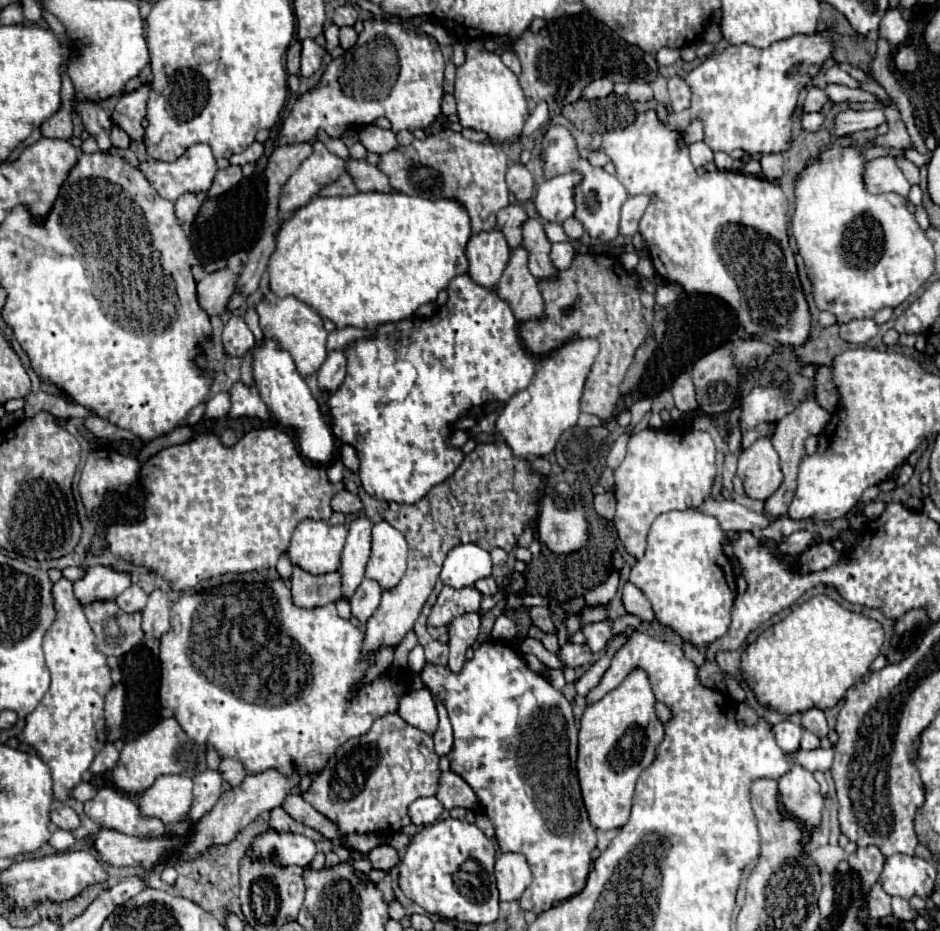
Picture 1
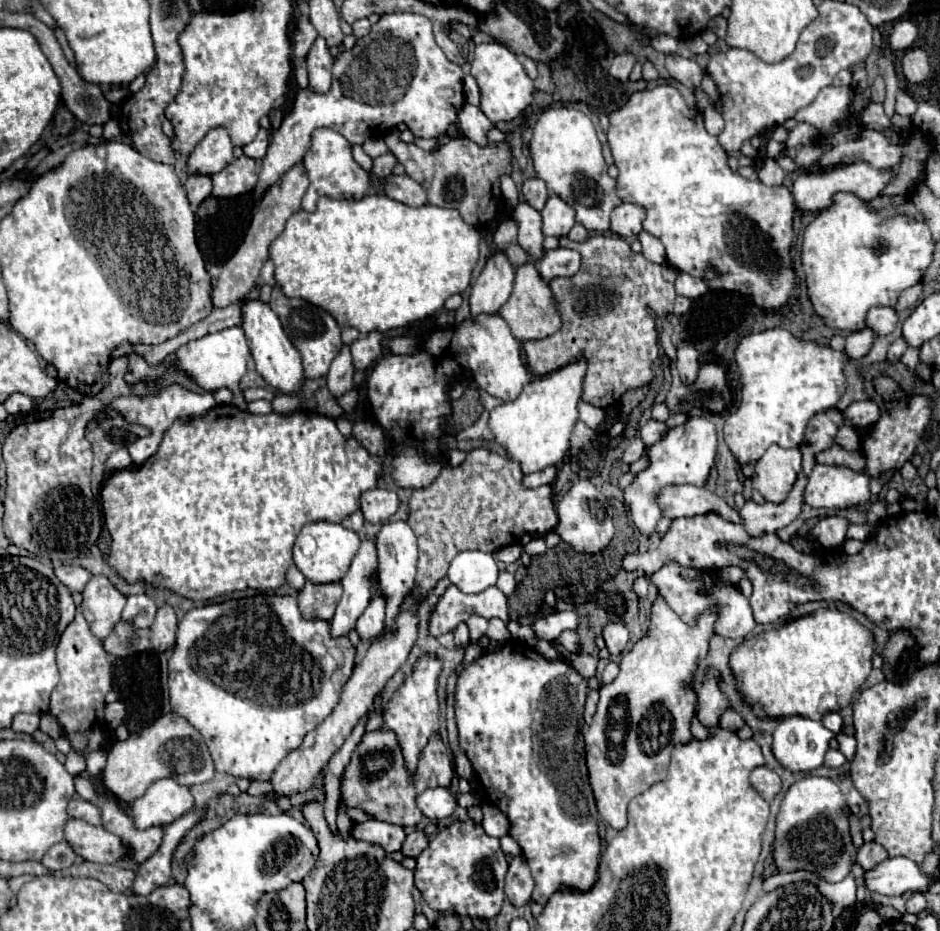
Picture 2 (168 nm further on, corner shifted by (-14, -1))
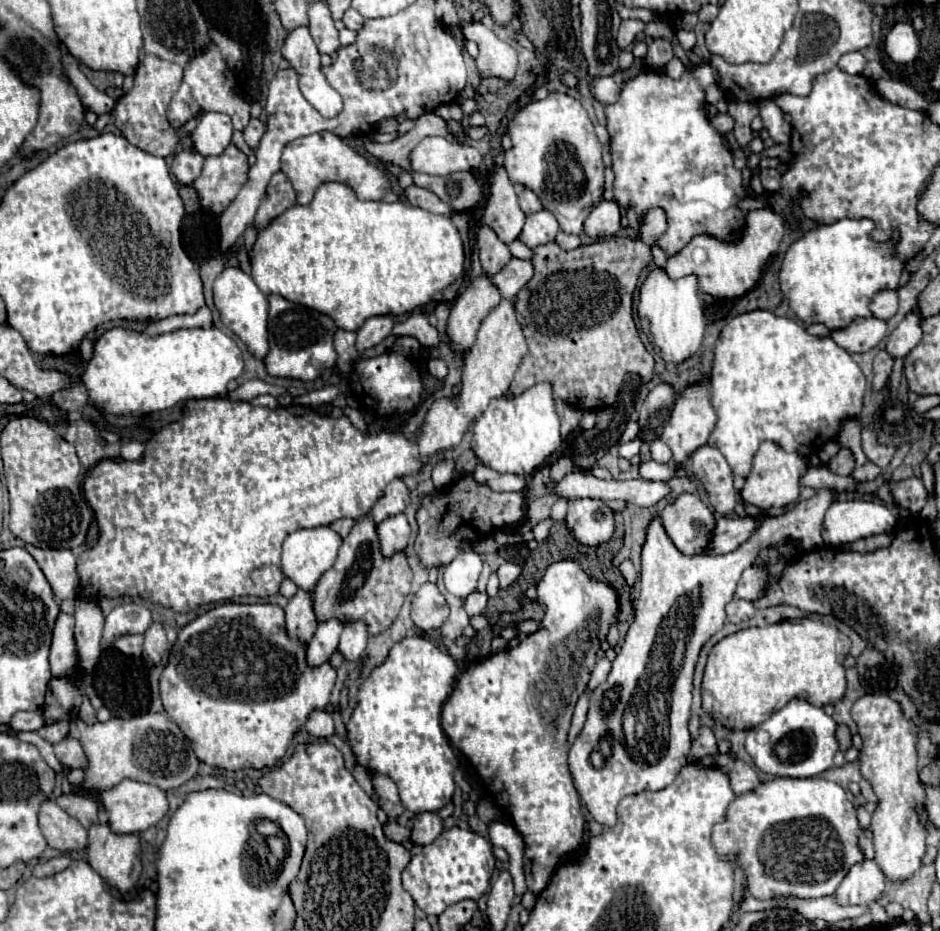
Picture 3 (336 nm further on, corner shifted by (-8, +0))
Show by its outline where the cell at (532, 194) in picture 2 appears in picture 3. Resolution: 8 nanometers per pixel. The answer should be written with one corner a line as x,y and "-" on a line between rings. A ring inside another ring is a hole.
521,188
521,192
519,192
519,204
521,204
521,210
525,214
531,214
531,212
537,212
537,210
543,208
541,200
537,198
537,194
533,190
529,190
529,188

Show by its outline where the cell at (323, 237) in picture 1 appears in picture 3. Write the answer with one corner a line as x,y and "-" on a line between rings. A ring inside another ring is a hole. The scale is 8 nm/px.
329,182
329,184
321,184
319,190
315,192
315,198
309,206
293,206
289,210
285,210
285,214
277,216
267,228
263,228
257,234
257,242
253,246
253,262
251,262
251,278
255,280
255,284
259,286
259,290
263,294
279,294
283,298
287,298
289,302
297,302
301,306
309,306
313,310
321,310
323,314
331,316
337,324
337,328
343,330
357,330
365,324
367,318
371,316
403,316
413,312
415,308
423,308
425,304
429,304
433,300
433,296
437,292
443,292
447,286
451,286
455,280
463,278
463,264
465,264
465,250
463,250
463,240
459,236
459,230
455,228
455,224
451,222
451,216
443,216
443,214
431,214
423,208
417,206
409,206
405,202
375,202
375,200
359,200
353,190
345,184
337,184
337,182

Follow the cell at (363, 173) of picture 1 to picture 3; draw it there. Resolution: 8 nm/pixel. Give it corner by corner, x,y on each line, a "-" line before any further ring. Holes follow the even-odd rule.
409,186
405,190
405,196
409,200
409,204
413,206
419,206
423,210
429,210
433,214
453,214
453,210
449,210
449,206
445,206
445,202
441,202
433,192
425,190
425,188
419,188
419,186

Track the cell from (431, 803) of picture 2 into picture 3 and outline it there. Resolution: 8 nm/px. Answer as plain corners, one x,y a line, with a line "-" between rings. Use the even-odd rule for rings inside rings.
421,636
405,638
391,648
385,664
375,668
375,672
363,682
359,688
357,708
347,724
349,742
359,764
363,764
367,770
387,774
397,784
403,806
415,814
437,812
451,804
453,798
455,752
441,728
441,708
453,690
457,674
457,662
449,654
441,652
431,640

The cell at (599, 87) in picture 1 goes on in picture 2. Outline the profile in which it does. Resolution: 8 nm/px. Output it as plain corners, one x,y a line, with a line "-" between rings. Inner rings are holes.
619,53
619,55
613,57
613,63
611,63
611,67
609,67
609,73
611,73
615,79
619,79
619,81
627,81
633,65
635,65
633,53

